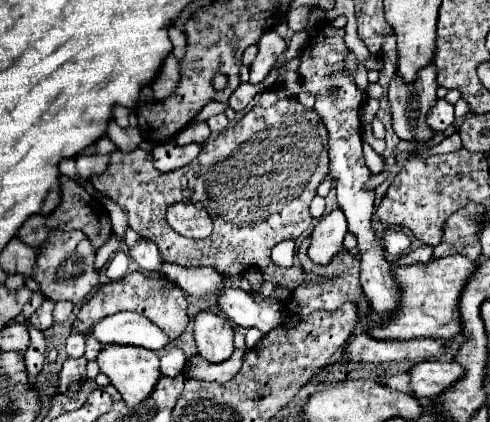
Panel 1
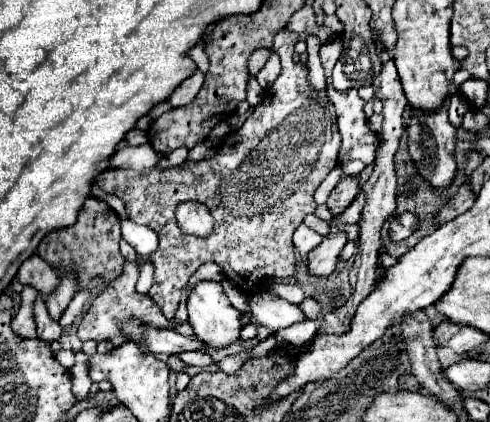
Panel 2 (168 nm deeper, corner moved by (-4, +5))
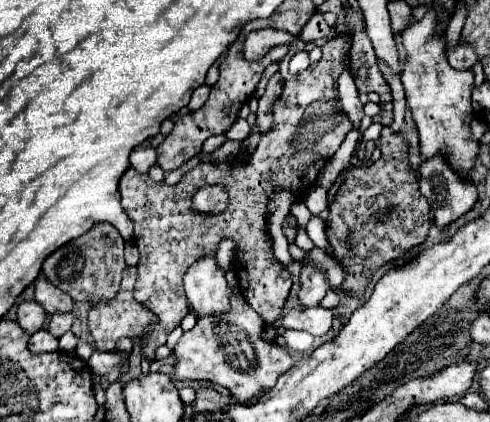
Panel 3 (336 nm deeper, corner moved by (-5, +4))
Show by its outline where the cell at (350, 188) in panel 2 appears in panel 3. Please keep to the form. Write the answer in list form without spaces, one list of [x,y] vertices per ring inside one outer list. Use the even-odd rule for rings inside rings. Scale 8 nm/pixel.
[[[383,127],[381,141],[389,141],[381,151],[381,159],[371,167],[349,167],[345,169],[337,181],[329,189],[329,219],[327,219],[327,239],[333,249],[333,257],[343,263],[345,281],[341,289],[345,293],[361,295],[371,279],[371,273],[383,263],[401,257],[411,247],[425,241],[429,231],[431,207],[427,199],[419,191],[419,179],[409,167],[407,161],[407,143],[391,131],[391,127]],[[393,209],[385,221],[373,219],[377,211]],[[347,231],[353,231],[349,241],[351,247],[343,243]],[[369,241],[369,253],[355,253]]]

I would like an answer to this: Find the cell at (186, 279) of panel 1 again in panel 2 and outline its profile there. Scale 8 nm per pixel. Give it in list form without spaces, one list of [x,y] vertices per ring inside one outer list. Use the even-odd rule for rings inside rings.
[[[142,262],[142,266],[140,266],[140,280],[138,280],[136,288],[138,288],[138,292],[146,294],[150,290],[150,286],[152,286],[152,264]]]

